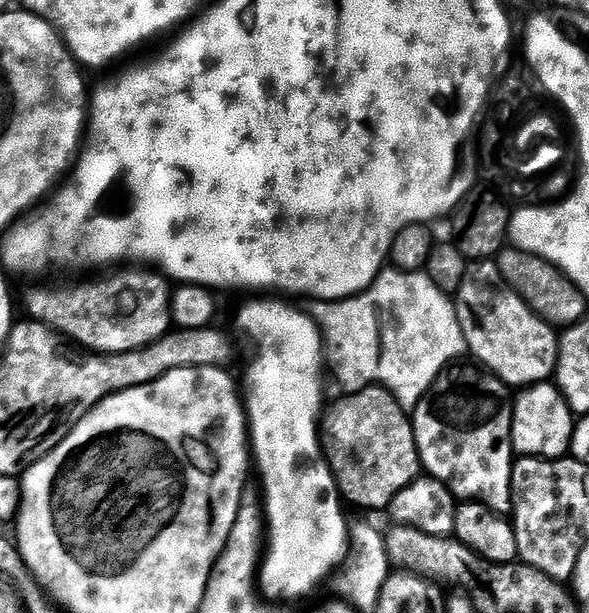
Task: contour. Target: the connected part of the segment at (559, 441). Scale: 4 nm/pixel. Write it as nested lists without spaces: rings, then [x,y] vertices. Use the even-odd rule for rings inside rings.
[[[544,382],[533,384],[522,389],[523,392],[513,400],[513,411],[511,414],[512,446],[520,457],[538,456],[545,460],[558,460],[568,455],[571,446],[571,434],[573,431],[573,413],[567,405],[567,399],[554,383]]]

